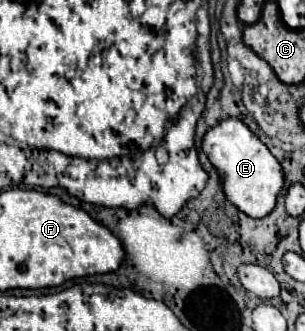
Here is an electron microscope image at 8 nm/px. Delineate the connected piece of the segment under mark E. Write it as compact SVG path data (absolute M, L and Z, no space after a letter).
M224 119L216 127L208 129L202 139L202 149L220 175L226 199L238 207L238 211L256 219L266 217L274 209L276 197L284 185L280 163L240 119Z

